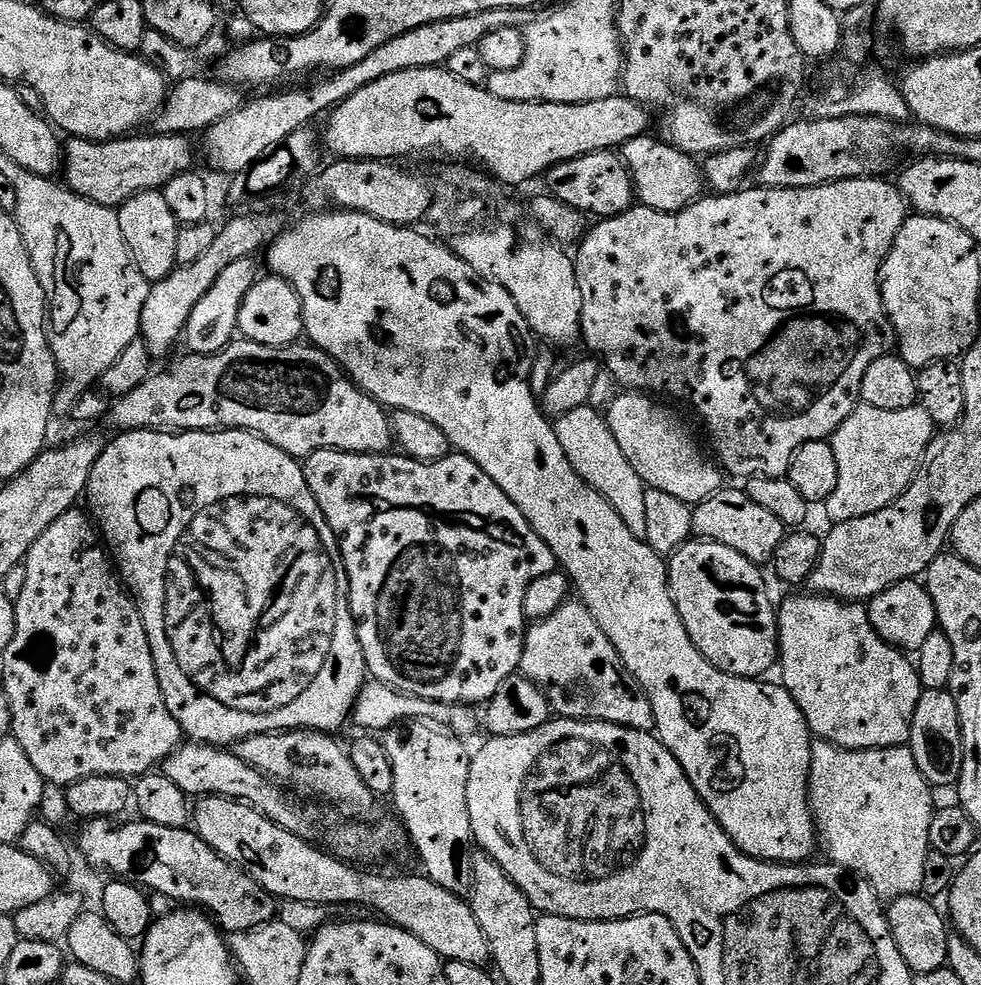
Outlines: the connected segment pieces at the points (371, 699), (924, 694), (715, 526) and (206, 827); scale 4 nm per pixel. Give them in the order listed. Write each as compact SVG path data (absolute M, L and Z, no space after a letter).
M377 680L365 683L364 689L358 694L355 709L350 717L351 723L364 728L365 733L380 734L385 728L395 728L396 725L414 720L431 722L449 732L454 736L468 738L468 735L478 728L477 709L467 704L443 704L442 702L430 702L417 696L408 696L405 692L399 692L388 684Z
M947 690L921 691L907 747L914 754L914 762L918 762L922 778L933 789L951 789L958 782L962 774L962 730L958 726L958 706L954 706L954 698Z
M725 487L723 490L714 493L710 498L706 498L701 504L695 505L692 511L692 532L699 539L713 540L716 544L722 546L730 546L730 550L738 550L738 554L746 557L751 564L764 566L772 562L775 558L775 552L778 546L783 542L786 529L782 522L778 522L778 518L774 518L774 514L769 514L764 507L758 506L758 502L754 502L749 498L747 491L740 490L735 492L734 489Z
M206 796L195 801L194 831L218 855L249 872L254 882L258 882L270 895L281 901L293 900L296 904L357 904L360 908L369 908L372 911L369 913L383 918L387 923L414 934L418 942L426 942L426 946L430 946L430 950L434 950L434 954L438 954L445 962L453 960L481 966L489 963L486 934L482 934L482 926L478 926L478 918L474 918L474 910L468 905L467 899L438 886L423 874L396 876L391 880L390 877L379 876L376 872L363 872L362 869L355 868L355 863L319 852L315 843L278 826L251 804L243 800L227 800L225 796Z

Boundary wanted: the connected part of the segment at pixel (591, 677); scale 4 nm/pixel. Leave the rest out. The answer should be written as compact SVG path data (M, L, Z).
M565 602L550 618L537 620L527 629L520 672L542 689L557 717L610 722L639 732L656 727L650 698L579 602Z

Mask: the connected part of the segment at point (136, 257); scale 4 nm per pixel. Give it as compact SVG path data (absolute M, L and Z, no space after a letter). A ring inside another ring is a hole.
M163 191L139 192L121 204L118 209L118 226L122 226L122 238L126 238L133 262L148 281L162 280L178 267L176 255L181 225L177 224L174 210L170 210Z

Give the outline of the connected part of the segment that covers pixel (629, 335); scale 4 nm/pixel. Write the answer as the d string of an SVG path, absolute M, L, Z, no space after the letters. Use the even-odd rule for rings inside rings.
M884 178L839 180L813 188L748 186L729 196L705 195L681 212L655 212L643 206L633 206L622 214L593 223L596 225L593 228L591 225L579 241L580 249L574 252L578 290L582 290L580 335L583 343L588 343L597 352L595 355L602 361L603 367L616 375L621 389L651 394L656 398L669 396L672 400L689 404L700 415L712 439L715 459L727 475L729 472L732 476L743 478L787 477L790 462L799 448L806 446L806 442L828 440L839 430L842 422L850 418L852 411L858 407L866 370L870 370L878 358L889 355L893 347L892 322L880 293L880 271L894 246L894 238L898 238L898 230L902 230L908 220L910 205L899 187L886 181Z

